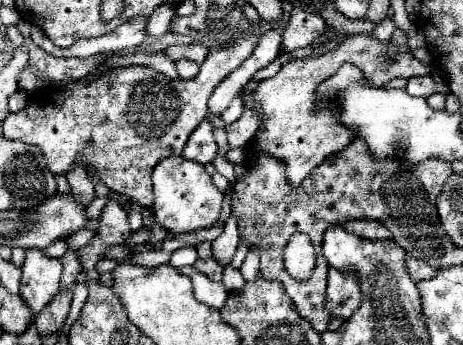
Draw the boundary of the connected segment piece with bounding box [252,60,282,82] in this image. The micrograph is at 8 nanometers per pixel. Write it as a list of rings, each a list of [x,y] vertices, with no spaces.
[[[275,60],[274,62],[269,64],[266,68],[263,68],[262,70],[258,71],[253,76],[252,79],[260,82],[262,80],[271,78],[278,73],[281,67],[282,67],[282,64],[278,60]]]

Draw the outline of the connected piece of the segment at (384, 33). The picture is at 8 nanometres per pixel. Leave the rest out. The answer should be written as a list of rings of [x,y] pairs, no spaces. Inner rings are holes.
[[[386,18],[386,20],[382,20],[382,22],[376,24],[372,36],[374,36],[376,40],[380,40],[380,42],[388,42],[390,36],[392,36],[392,32],[394,32],[394,28],[396,28],[394,22],[392,22],[390,18]]]

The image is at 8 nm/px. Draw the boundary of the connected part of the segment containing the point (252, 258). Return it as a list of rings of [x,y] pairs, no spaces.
[[[250,250],[250,252],[248,252],[248,256],[246,256],[246,260],[244,260],[244,264],[242,264],[240,272],[242,272],[242,276],[244,276],[244,280],[246,280],[246,282],[250,282],[252,278],[254,278],[254,280],[258,280],[260,268],[258,268],[258,254],[254,254],[254,250]]]

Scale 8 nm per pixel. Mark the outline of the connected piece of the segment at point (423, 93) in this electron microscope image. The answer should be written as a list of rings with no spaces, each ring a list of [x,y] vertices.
[[[414,76],[408,80],[408,88],[406,88],[412,96],[420,96],[420,98],[428,98],[436,92],[436,84],[432,76]]]

